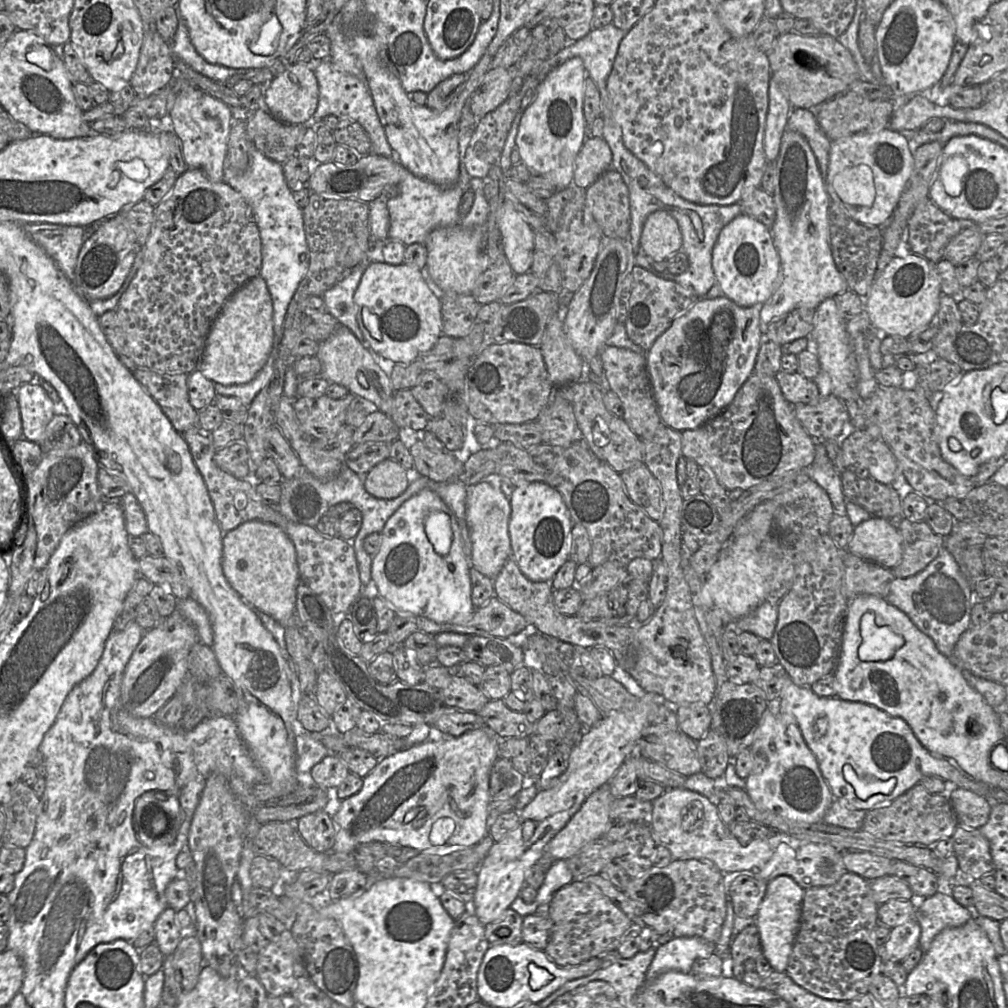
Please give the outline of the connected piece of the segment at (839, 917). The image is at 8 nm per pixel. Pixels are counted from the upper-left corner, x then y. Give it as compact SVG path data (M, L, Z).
M850 872L833 885L804 890L800 925L787 975L799 986L825 999L850 1002L868 994L873 979L882 973L882 948L875 941L878 906L870 882Z

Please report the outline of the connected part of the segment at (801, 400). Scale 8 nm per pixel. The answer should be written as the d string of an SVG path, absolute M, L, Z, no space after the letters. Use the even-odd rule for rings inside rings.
M778 371L775 378L785 399L791 404L814 404L820 392L814 380L804 377L798 371Z

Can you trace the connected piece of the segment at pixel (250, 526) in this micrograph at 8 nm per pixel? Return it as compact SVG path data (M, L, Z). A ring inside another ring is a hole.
M261 520L245 522L222 539L222 570L229 585L254 608L291 625L295 616L296 589L300 581L295 546L279 526Z

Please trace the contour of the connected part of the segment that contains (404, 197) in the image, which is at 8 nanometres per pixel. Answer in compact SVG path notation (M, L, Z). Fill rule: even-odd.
M464 157L460 160L458 180L449 187L437 185L408 172L397 184L400 188L399 195L387 200L390 218L387 240L397 240L406 246L414 243L424 244L432 230L458 225L460 200L464 192L470 188L471 178L464 163Z

